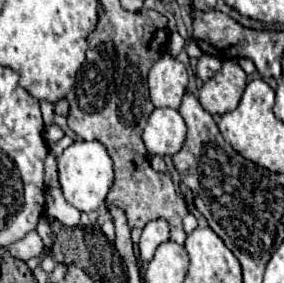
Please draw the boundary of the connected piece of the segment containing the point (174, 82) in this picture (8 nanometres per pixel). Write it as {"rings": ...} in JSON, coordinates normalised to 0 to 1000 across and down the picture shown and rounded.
{"rings":[[[581,187],[525,251],[525,336],[539,371],[630,385],[658,293],[665,272],[651,230]]]}

